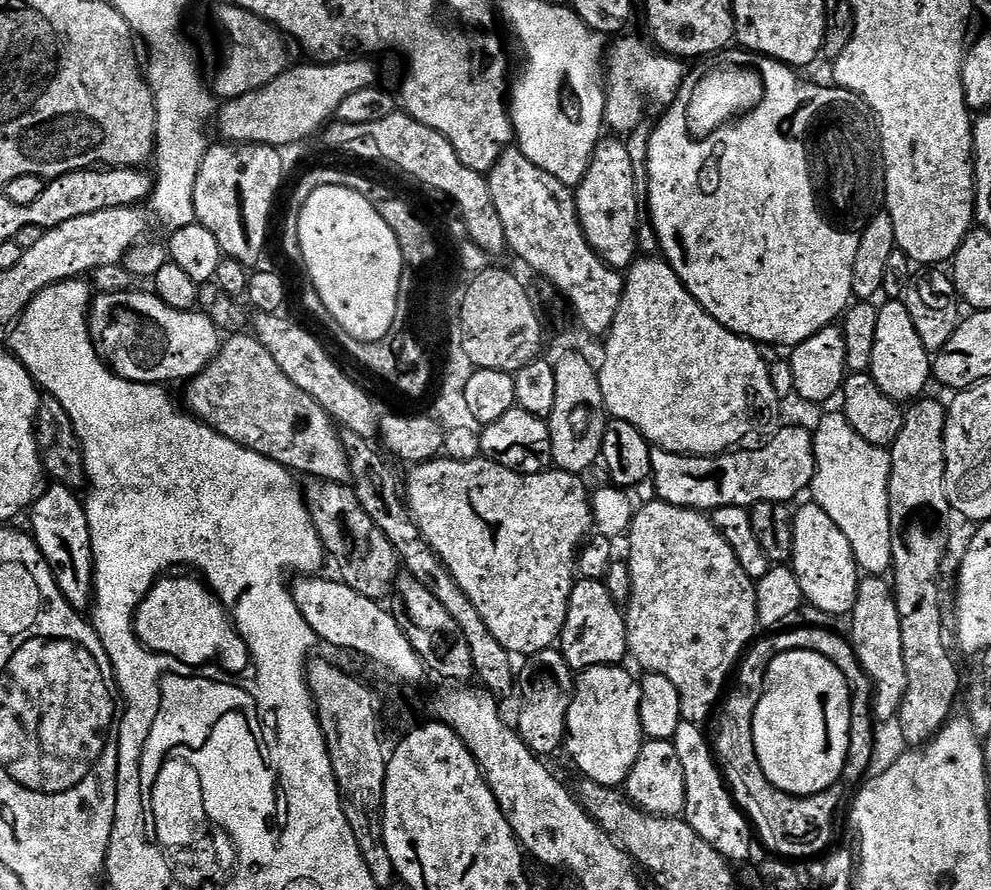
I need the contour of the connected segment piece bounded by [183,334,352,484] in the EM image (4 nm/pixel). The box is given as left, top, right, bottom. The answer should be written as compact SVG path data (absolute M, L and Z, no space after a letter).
M229 335L220 345L216 357L205 366L197 376L187 381L183 403L187 411L208 428L215 430L220 436L230 438L230 442L238 442L284 468L291 468L293 473L301 474L317 480L333 480L339 484L348 484L352 479L350 466L346 458L346 450L340 441L338 425L306 390L298 390L282 369L278 362L270 358L266 346L258 342L255 335Z

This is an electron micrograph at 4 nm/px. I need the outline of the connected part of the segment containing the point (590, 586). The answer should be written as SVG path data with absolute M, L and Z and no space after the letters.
M577 579L572 586L564 629L558 647L573 670L620 666L629 655L626 622L621 605L611 597L604 580Z

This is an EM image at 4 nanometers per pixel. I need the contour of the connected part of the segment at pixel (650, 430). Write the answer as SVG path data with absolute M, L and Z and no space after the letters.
M637 258L632 261L631 268L627 269L624 276L624 293L622 302L618 306L618 314L612 323L612 329L608 331L604 344L604 361L599 361L600 385L602 386L602 398L607 415L614 420L630 422L643 434L648 443L665 448L667 452L677 452L687 456L723 456L725 452L739 449L753 443L755 436L767 437L775 433L780 419L779 404L781 397L777 396L774 386L771 385L769 365L762 358L759 347L746 336L739 336L737 332L731 332L726 326L722 326L712 315L688 293L686 286L678 278L678 274L663 258Z

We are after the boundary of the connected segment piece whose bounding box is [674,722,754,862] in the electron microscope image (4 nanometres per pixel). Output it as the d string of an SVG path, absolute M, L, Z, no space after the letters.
M681 723L676 731L674 741L678 750L678 759L682 761L682 774L686 778L686 802L682 819L688 823L703 841L725 857L729 862L744 860L752 852L752 840L754 844L754 829L747 816L744 815L739 804L732 799L732 793L726 783L726 777L714 755L713 745L704 737L705 729L699 724Z

